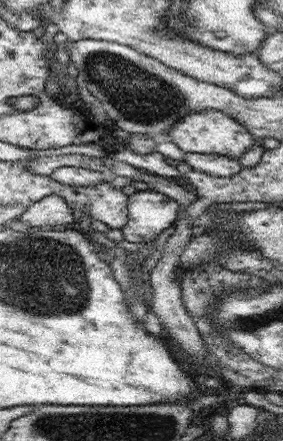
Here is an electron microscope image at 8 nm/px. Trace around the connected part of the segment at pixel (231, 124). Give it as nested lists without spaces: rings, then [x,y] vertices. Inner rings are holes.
[[[221,110],[195,112],[179,120],[169,132],[171,140],[185,153],[219,154],[227,158],[241,158],[255,144],[253,135],[234,118]]]

